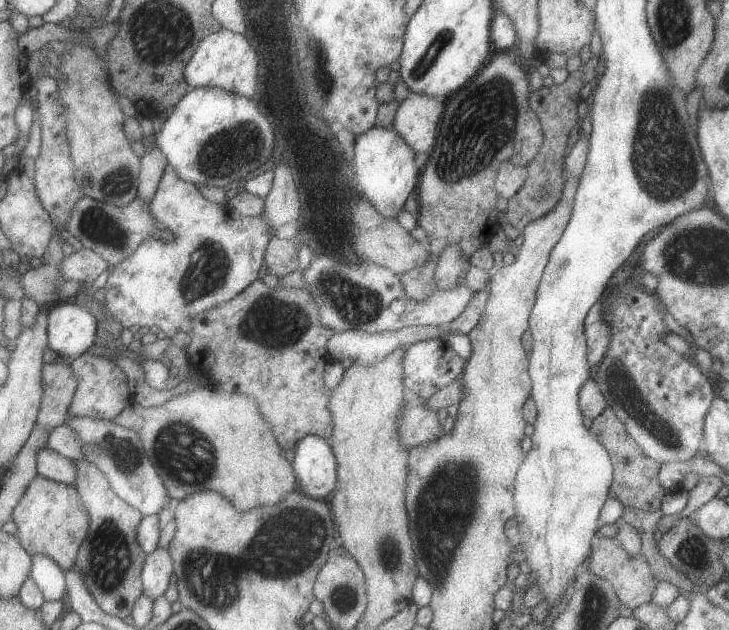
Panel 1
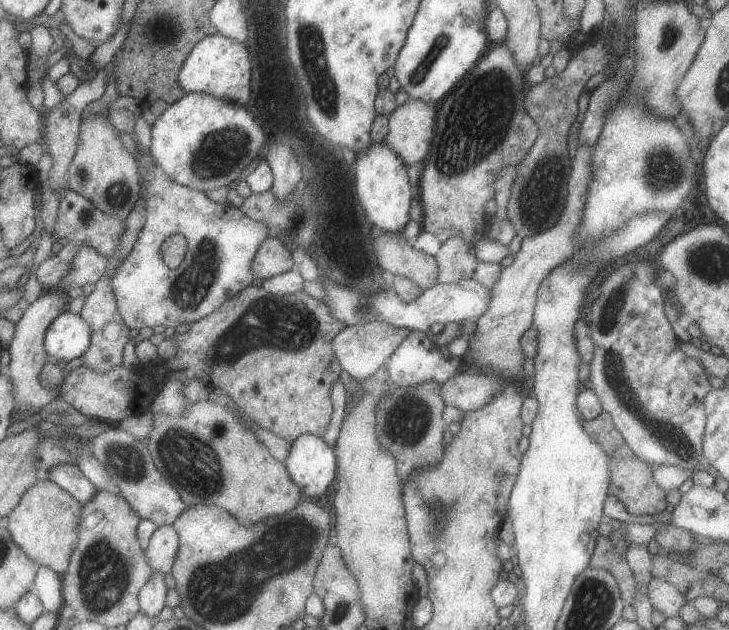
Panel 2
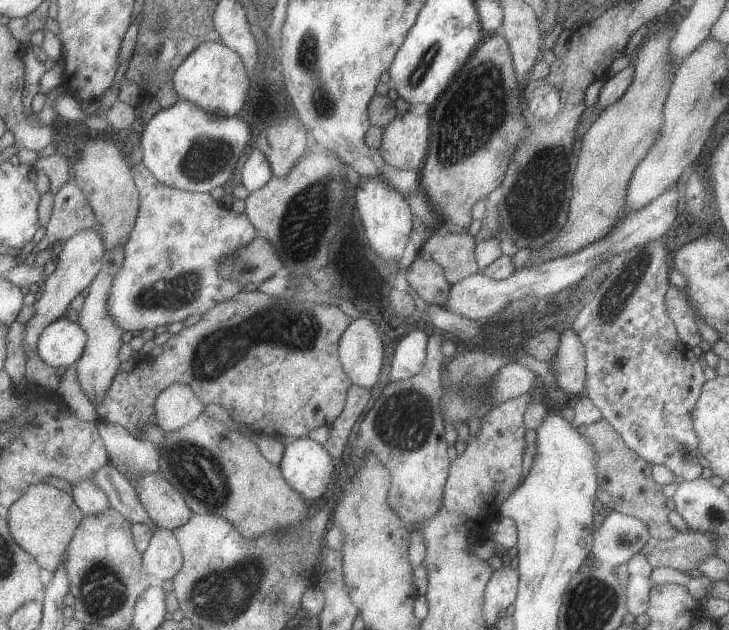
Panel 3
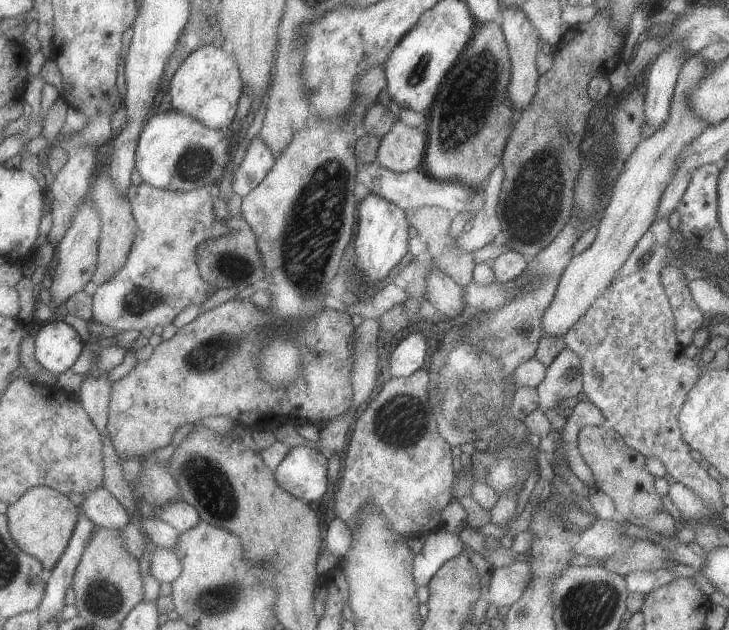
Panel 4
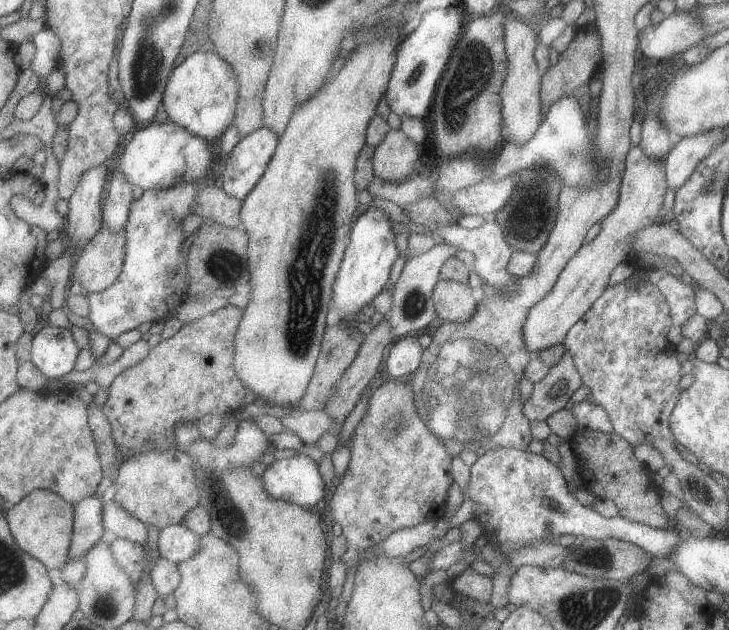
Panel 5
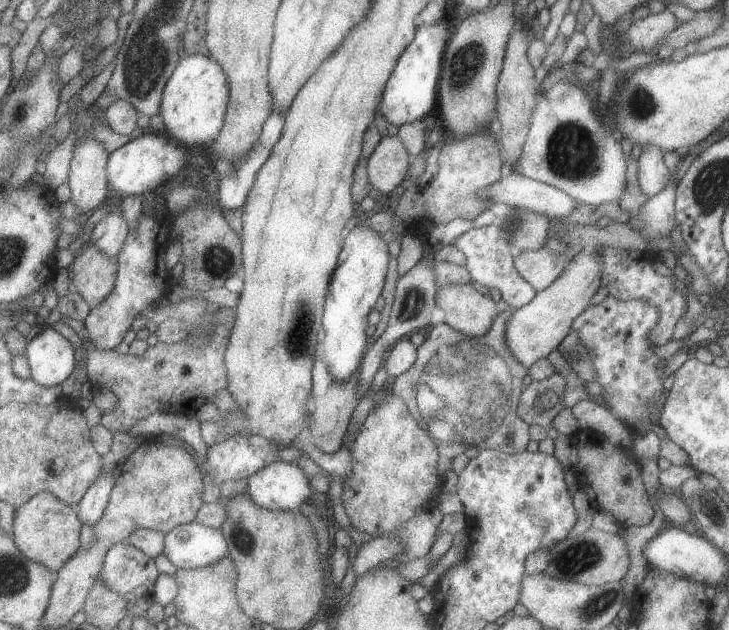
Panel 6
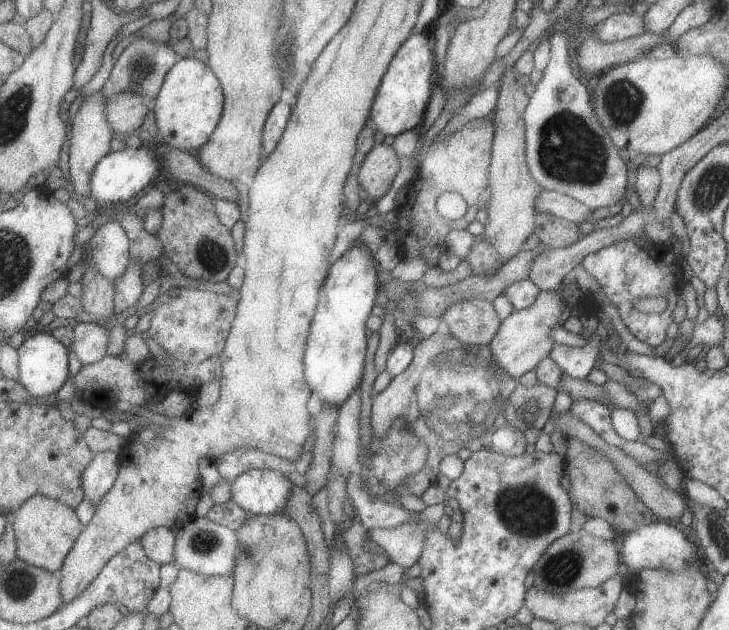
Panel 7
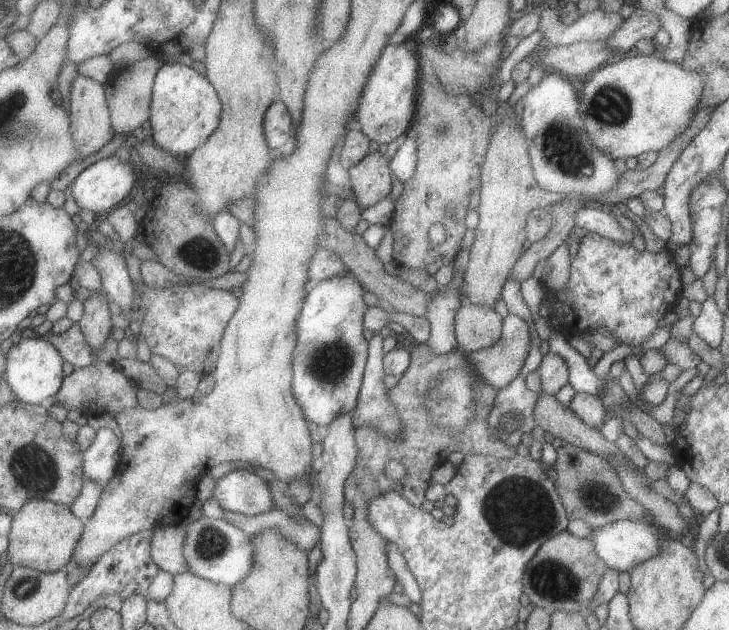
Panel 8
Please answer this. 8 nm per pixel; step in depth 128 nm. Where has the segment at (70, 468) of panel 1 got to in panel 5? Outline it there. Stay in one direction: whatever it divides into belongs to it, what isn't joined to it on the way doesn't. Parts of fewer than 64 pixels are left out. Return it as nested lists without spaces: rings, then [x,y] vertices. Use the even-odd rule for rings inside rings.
[[[112,495],[105,498],[102,519],[105,528],[111,530],[117,537],[136,540],[143,546],[149,543],[147,525],[139,517],[127,512]]]

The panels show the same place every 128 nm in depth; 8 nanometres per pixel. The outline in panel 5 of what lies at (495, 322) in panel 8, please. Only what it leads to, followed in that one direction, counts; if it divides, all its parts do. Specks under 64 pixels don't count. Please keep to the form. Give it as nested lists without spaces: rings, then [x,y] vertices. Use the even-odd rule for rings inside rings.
[[[438,279],[431,293],[436,316],[443,323],[463,323],[475,312],[476,302],[468,284]]]

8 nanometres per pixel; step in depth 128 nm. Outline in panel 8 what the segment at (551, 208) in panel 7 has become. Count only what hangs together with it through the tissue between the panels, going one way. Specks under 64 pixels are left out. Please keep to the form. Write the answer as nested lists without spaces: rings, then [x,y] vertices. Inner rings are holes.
[[[579,207],[572,216],[574,226],[585,228],[587,232],[595,233],[613,242],[625,243],[625,232],[617,224],[615,214],[605,208]]]

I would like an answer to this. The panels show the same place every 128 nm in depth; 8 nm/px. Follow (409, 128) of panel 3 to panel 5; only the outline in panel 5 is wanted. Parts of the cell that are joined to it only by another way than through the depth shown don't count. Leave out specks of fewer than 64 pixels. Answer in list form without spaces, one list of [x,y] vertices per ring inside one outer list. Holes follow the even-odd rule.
[[[389,129],[382,141],[374,147],[372,154],[372,171],[375,177],[382,178],[384,181],[403,181],[416,171],[413,168],[415,161],[419,158],[421,146],[415,144],[406,134],[399,129]]]

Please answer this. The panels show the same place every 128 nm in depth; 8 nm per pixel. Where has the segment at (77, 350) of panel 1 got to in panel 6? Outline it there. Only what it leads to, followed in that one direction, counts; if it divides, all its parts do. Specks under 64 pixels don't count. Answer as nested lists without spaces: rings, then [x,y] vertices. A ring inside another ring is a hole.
[[[53,327],[30,337],[26,355],[33,380],[46,387],[65,382],[78,364],[75,349],[73,343]]]

